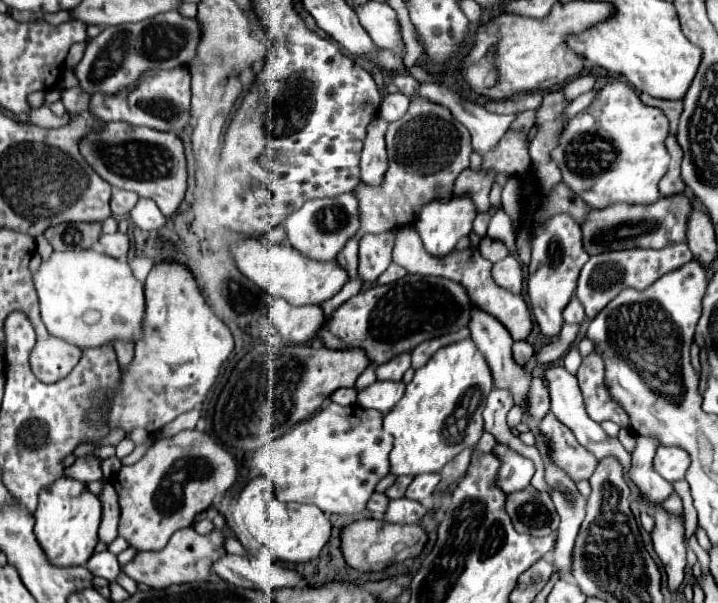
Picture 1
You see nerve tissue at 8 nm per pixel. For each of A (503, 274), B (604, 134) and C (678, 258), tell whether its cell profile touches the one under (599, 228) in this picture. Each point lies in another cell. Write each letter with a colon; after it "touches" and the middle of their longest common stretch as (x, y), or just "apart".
A: apart
B: touches (627, 204)
C: touches (637, 247)

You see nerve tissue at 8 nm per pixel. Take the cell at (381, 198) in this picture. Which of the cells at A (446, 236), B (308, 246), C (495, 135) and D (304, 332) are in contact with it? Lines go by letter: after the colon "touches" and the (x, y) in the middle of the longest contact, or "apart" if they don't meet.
A: touches (427, 205)
B: touches (359, 223)
C: touches (451, 114)
D: touches (322, 310)

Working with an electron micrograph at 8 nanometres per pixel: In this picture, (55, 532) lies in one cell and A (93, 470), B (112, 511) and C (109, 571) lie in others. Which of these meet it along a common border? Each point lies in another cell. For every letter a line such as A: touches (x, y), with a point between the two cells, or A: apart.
A: touches (74, 480)
B: touches (100, 517)
C: touches (89, 558)

